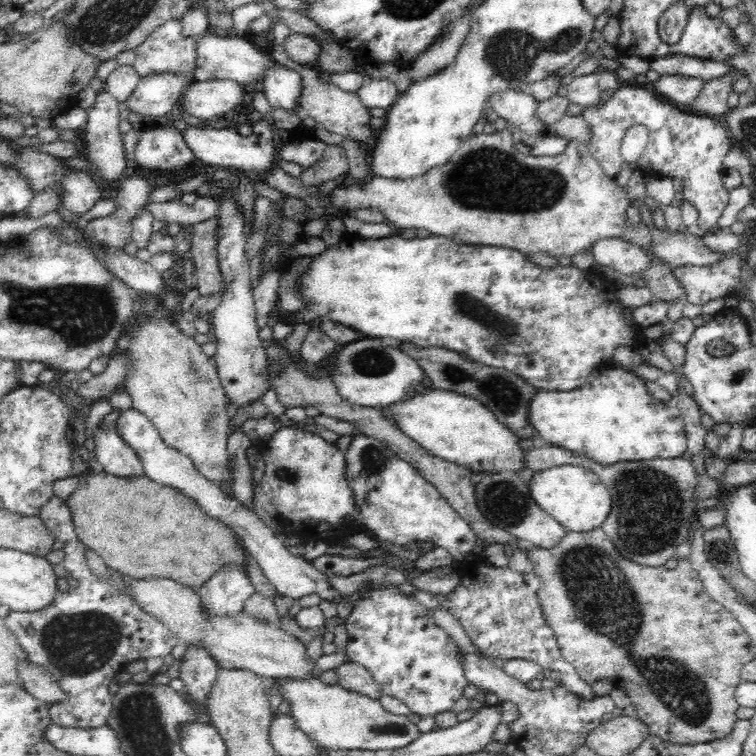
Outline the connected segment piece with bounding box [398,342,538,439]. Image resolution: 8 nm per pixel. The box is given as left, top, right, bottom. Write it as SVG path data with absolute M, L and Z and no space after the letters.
M401 342L398 347L424 369L425 374L432 381L433 388L448 390L478 400L492 410L496 414L495 417L510 428L512 433L518 434L520 439L526 437L532 439L536 434L537 430L528 421L527 409L538 389L531 384L526 384L520 376L516 376L504 368L496 368L472 360L455 350L438 347L422 348L409 342Z

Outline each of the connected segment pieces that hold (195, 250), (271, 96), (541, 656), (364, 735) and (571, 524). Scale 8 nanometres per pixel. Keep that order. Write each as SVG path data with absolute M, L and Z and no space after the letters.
M209 218L190 225L194 287L200 295L212 296L223 288L222 271L218 265L218 219Z
M278 62L267 71L264 76L264 91L271 108L282 108L282 110L296 110L302 94L303 79L302 76L281 66Z
M478 555L478 558L472 558L470 561L461 560L459 571L460 582L458 582L458 586L452 592L434 595L438 595L438 599L444 605L444 609L448 610L464 627L471 641L481 652L482 655L479 656L484 656L491 660L495 658L501 658L503 661L526 659L537 662L542 670L549 668L559 672L560 684L564 685L572 694L576 694L584 700L592 700L596 696L590 685L580 678L575 666L565 661L554 632L548 627L544 614L542 614L542 609L537 599L536 587L524 583L521 573L509 567L495 568L484 558L481 558L480 555Z
M317 678L292 679L279 686L284 701L289 702L289 715L309 739L327 750L394 750L412 744L418 735L416 723L407 715L388 712L377 700L350 691L340 685L326 684Z
M554 466L535 472L528 488L536 504L554 518L566 533L586 533L601 528L613 505L608 487L594 471L583 466Z

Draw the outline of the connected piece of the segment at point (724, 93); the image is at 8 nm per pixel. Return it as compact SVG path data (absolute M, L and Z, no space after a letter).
M736 70L736 72L730 72L728 76L708 81L698 94L698 98L688 104L692 112L695 115L706 115L707 117L726 113L729 109L726 105L728 94L732 91L734 83L744 76L743 72Z

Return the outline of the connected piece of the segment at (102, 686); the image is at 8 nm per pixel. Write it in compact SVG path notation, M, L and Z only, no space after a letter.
M55 496L46 502L37 517L54 534L55 539L65 543L63 550L66 557L62 564L77 580L77 586L70 587L67 592L59 591L48 606L35 613L11 611L4 620L5 626L18 639L18 644L26 651L29 660L46 667L66 692L66 700L49 705L52 721L62 727L98 728L106 725L112 714L113 695L108 693L110 692L108 688L110 688L110 682L114 681L114 677L131 662L144 662L152 656L168 656L179 642L162 622L158 622L154 616L146 613L132 599L132 595L128 593L128 581L118 571L108 567L109 579L106 580L98 580L98 577L90 572L90 567L86 565L85 560L86 546L78 540L70 508L62 499Z

